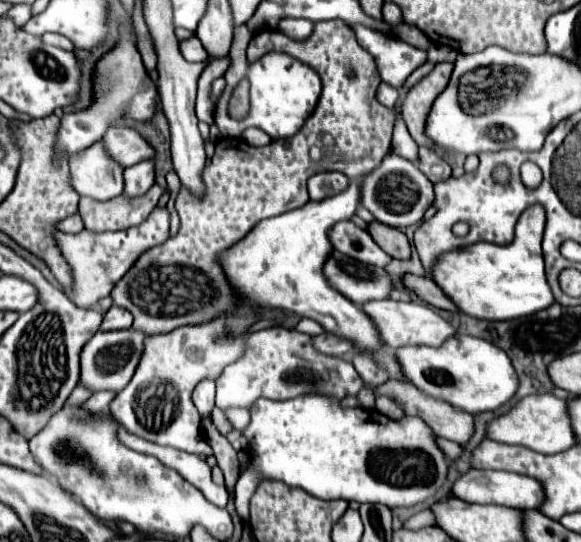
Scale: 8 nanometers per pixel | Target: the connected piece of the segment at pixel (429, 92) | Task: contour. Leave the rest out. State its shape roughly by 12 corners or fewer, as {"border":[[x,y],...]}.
{"border":[[453,63],[435,69],[399,101],[407,131],[431,149],[425,119],[445,89]]}

